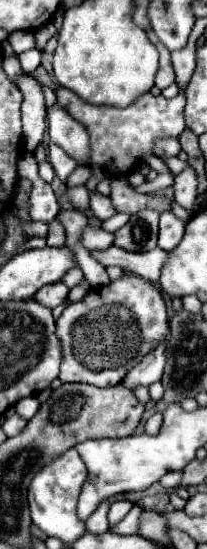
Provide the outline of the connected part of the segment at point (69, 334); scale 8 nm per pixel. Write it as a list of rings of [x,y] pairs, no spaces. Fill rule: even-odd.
[[[123,274],[107,286],[91,288],[83,300],[69,304],[55,324],[57,338],[65,352],[59,380],[85,382],[99,388],[119,384],[125,374],[169,332],[161,290],[153,282],[133,274]],[[131,318],[133,328],[125,328]]]

